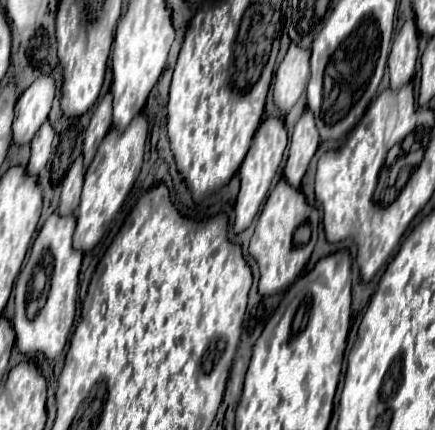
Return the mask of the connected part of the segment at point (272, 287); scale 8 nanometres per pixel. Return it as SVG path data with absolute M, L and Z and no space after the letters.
M280 179L276 183L276 187L268 193L268 199L266 199L266 203L258 215L258 223L256 223L252 241L250 241L250 255L256 259L256 263L260 267L258 291L262 295L274 295L278 291L288 289L294 283L294 279L302 273L306 261L312 255L318 225L310 223L310 227L312 227L310 241L304 245L298 245L298 247L294 247L296 245L294 233L304 221L308 221L312 217L312 213L316 213L316 211L312 211L312 207L306 203L306 197L302 195L302 191L290 187L286 183L286 179Z

